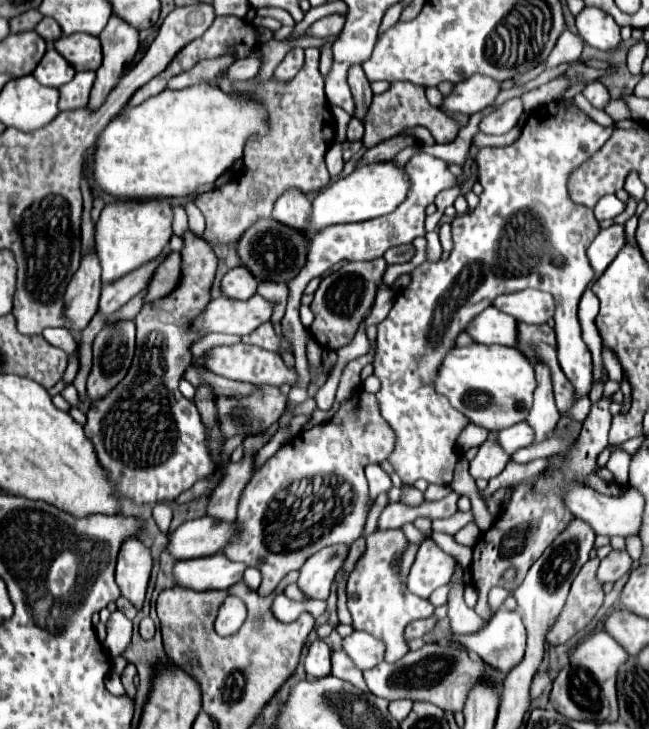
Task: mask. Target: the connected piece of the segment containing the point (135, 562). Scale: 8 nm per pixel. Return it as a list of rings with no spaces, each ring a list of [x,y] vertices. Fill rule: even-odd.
[[[131,540],[123,544],[123,550],[119,552],[117,560],[117,586],[121,588],[121,596],[127,598],[137,610],[141,610],[149,576],[151,576],[153,560],[149,548],[139,542]]]

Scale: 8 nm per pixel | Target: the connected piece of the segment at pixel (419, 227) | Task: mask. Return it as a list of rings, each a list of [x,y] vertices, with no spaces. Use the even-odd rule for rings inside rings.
[[[423,152],[415,154],[407,162],[405,168],[407,168],[407,174],[411,178],[411,190],[409,190],[407,200],[397,210],[393,210],[387,216],[379,216],[375,220],[359,222],[359,226],[333,224],[333,226],[321,228],[319,232],[315,232],[315,236],[311,240],[313,244],[309,244],[307,262],[305,262],[303,270],[297,274],[297,278],[287,282],[289,298],[287,298],[287,310],[285,310],[285,318],[281,322],[281,328],[283,328],[283,336],[287,338],[287,342],[289,342],[291,350],[293,350],[295,370],[299,374],[299,382],[297,382],[297,386],[291,388],[291,394],[289,394],[291,404],[299,404],[299,402],[303,402],[307,398],[307,386],[309,386],[309,380],[311,380],[309,364],[307,364],[307,356],[305,356],[309,332],[307,332],[307,328],[299,320],[299,300],[303,296],[303,290],[305,290],[307,282],[311,278],[315,278],[315,276],[323,276],[327,272],[327,268],[331,268],[337,262],[343,262],[343,260],[349,260],[349,262],[355,262],[355,260],[375,260],[375,258],[381,258],[385,254],[385,250],[389,250],[393,246],[409,244],[417,236],[425,236],[425,208],[435,200],[435,196],[441,190],[451,188],[455,184],[455,176],[447,170],[447,164],[443,160],[439,160],[439,158],[423,154]],[[311,246],[313,246],[313,250],[311,250]]]

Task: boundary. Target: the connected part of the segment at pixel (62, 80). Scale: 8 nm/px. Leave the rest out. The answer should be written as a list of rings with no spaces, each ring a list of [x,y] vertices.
[[[49,48],[43,56],[43,60],[39,62],[39,66],[35,68],[33,76],[43,84],[43,86],[53,86],[53,88],[59,88],[61,84],[67,84],[73,76],[75,76],[75,70],[73,66],[55,50],[55,48]]]

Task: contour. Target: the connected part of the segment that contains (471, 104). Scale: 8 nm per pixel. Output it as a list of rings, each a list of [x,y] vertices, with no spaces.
[[[475,74],[463,80],[461,84],[455,84],[453,92],[443,100],[443,106],[451,112],[463,112],[471,116],[475,112],[483,112],[485,108],[493,106],[499,90],[501,90],[499,82]]]

